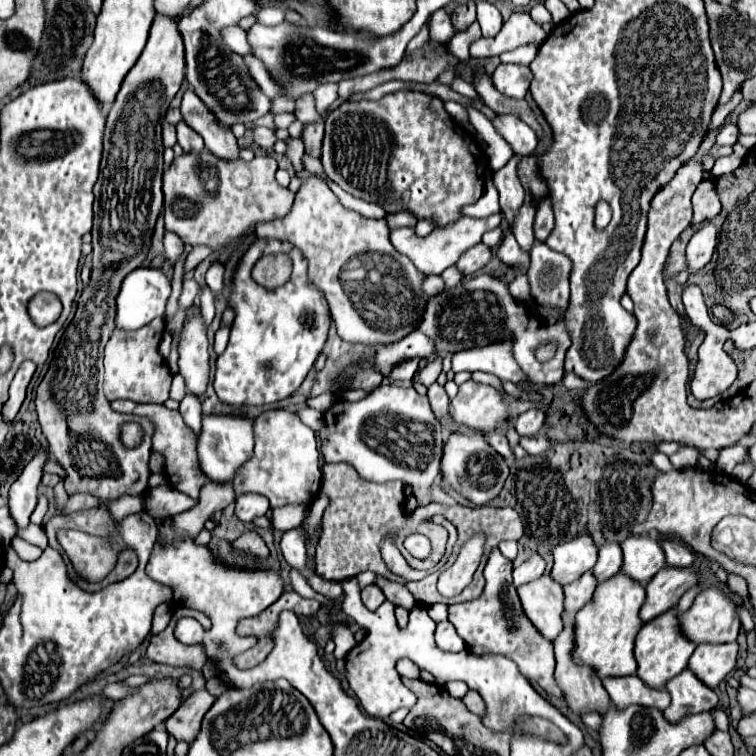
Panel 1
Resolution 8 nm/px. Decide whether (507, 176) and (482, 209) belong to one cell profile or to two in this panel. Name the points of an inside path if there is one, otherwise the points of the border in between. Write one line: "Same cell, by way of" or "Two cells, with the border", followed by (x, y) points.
Two cells, with the border (491, 173), (493, 182), (495, 183), (497, 190), (499, 191), (500, 212)

